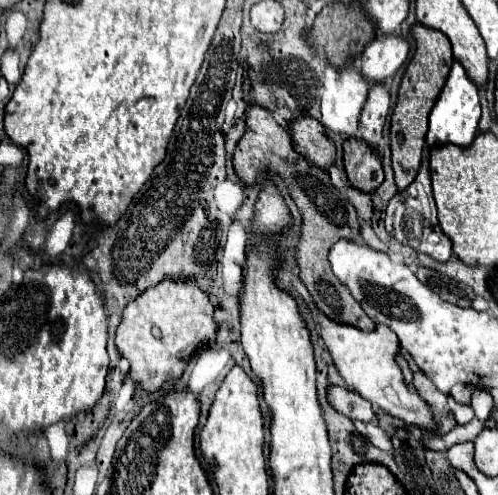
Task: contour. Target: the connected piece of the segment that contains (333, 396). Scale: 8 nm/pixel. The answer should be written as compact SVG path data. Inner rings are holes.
M329 386L327 388L327 400L335 410L339 410L341 414L347 414L351 420L371 422L375 418L371 402L361 398L355 390L341 388L341 386Z

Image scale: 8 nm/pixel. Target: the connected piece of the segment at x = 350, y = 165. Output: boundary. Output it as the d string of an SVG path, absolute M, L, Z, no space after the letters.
M357 138L343 142L343 166L349 184L365 194L375 192L383 182L379 156Z

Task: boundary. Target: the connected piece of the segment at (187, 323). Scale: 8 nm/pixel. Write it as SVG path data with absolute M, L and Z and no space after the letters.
M163 280L127 304L115 344L119 354L131 362L129 378L135 388L151 394L161 390L167 382L179 380L191 356L215 344L217 326L213 312L215 306L209 302L209 296L193 282Z

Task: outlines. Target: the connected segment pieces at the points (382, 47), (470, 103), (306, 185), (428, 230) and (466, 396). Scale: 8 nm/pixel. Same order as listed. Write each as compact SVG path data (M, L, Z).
M375 36L361 56L361 76L371 84L389 82L409 56L409 44L397 36Z
M453 62L449 78L429 114L429 132L427 132L427 146L435 144L457 144L457 146L469 146L477 134L477 122L481 116L481 104L479 104L479 88L471 78L467 76L461 62Z
M249 104L245 110L245 134L237 142L233 152L233 168L239 180L245 186L253 186L259 174L273 172L279 174L285 180L285 186L289 188L289 196L297 204L301 212L301 234L297 238L295 246L295 262L299 266L299 278L313 296L319 310L323 310L329 318L357 326L361 330L373 330L375 322L361 310L361 306L353 300L349 290L335 278L331 278L331 266L327 262L327 254L331 244L337 240L353 240L359 236L359 220L355 214L355 208L349 200L343 200L339 190L331 184L329 174L323 168L317 168L307 160L307 156L301 156L291 146L291 138L275 122L275 118L261 106Z
M427 158L423 160L423 166L421 166L415 182L391 198L391 202L387 206L387 216L385 216L385 228L399 244L411 246L413 250L423 252L423 254L435 258L437 262L447 262L449 256L453 254L451 240L443 234L443 230L437 222L437 208L435 208L435 200L431 194L431 178L429 178L429 170L427 170Z
M457 384L453 390L451 390L451 396L455 398L455 402L463 404L463 406L469 406L471 404L471 394L473 394L475 386L471 384Z

